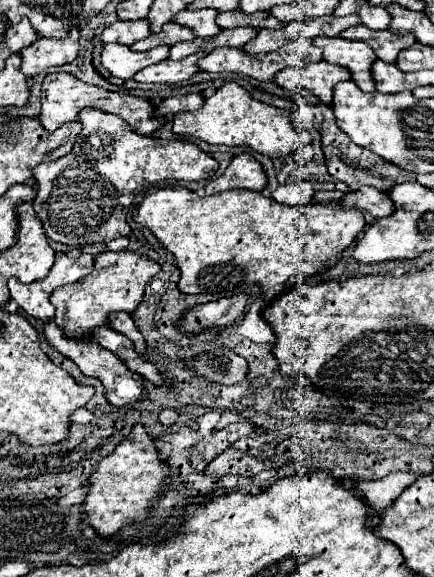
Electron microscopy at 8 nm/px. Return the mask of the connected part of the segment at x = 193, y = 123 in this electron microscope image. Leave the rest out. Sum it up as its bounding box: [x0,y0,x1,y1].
[173,82,311,158]

